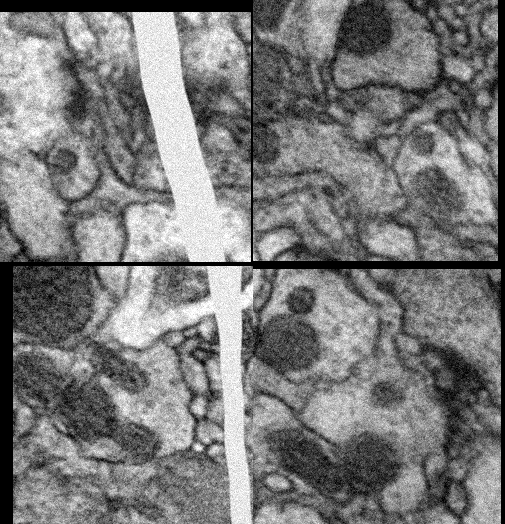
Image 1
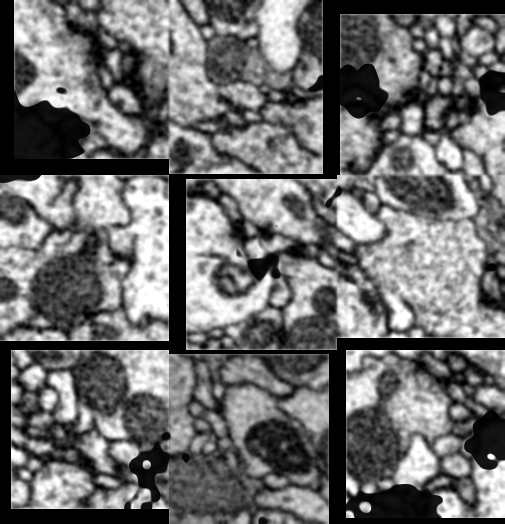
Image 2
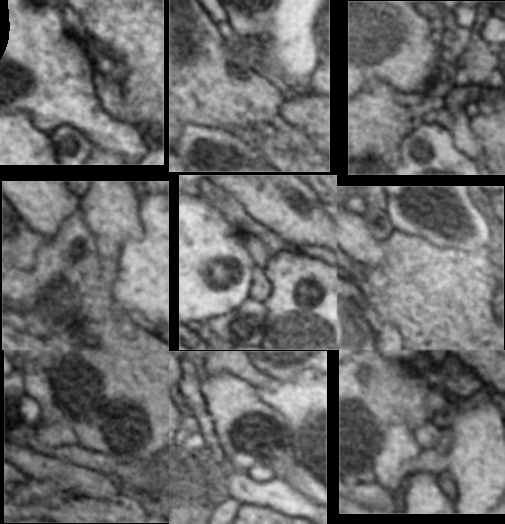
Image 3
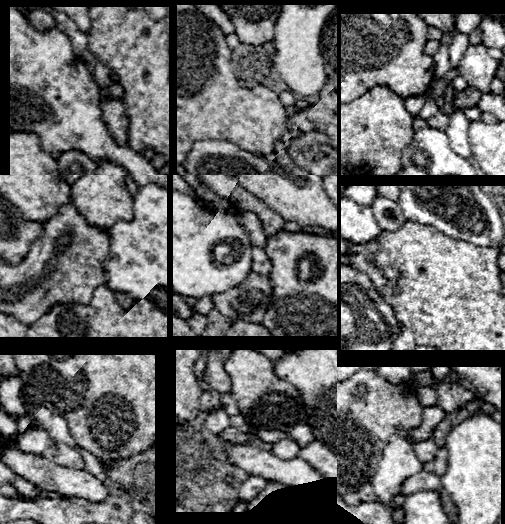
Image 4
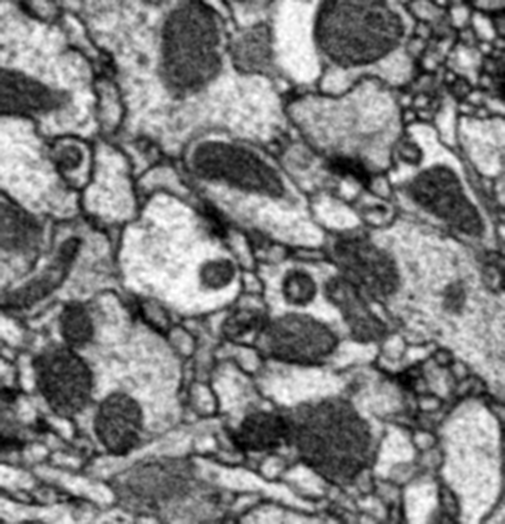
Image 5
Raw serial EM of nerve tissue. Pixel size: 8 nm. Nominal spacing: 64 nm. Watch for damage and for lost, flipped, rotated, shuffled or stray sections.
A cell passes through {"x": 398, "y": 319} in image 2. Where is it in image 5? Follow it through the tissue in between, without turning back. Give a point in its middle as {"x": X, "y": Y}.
{"x": 395, "y": 346}

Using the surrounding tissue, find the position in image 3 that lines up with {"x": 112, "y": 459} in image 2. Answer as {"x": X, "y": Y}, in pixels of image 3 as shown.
{"x": 93, "y": 470}

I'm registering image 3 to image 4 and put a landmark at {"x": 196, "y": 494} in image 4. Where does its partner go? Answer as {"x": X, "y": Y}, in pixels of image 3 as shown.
{"x": 172, "y": 515}

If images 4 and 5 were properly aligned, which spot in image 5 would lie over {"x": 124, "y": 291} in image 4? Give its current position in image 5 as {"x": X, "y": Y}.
{"x": 132, "y": 297}

